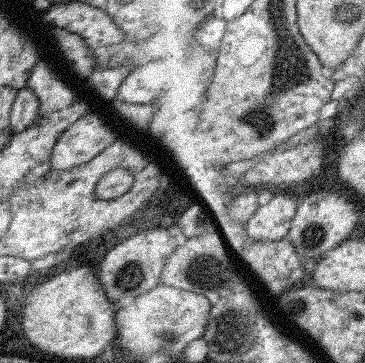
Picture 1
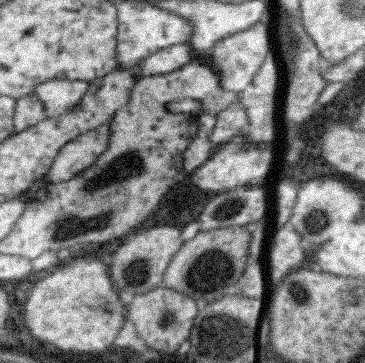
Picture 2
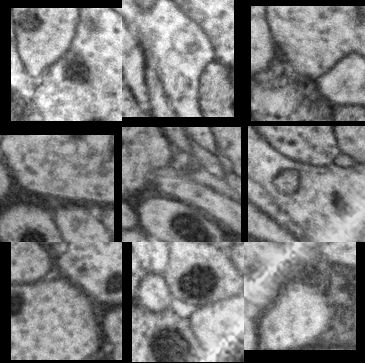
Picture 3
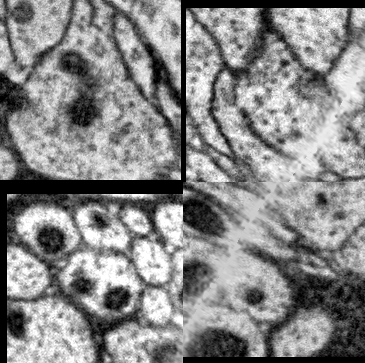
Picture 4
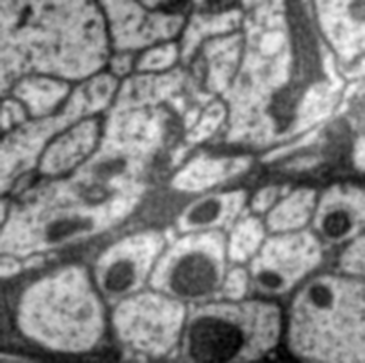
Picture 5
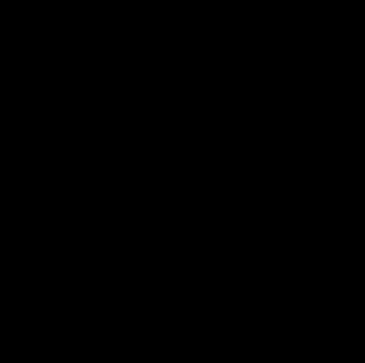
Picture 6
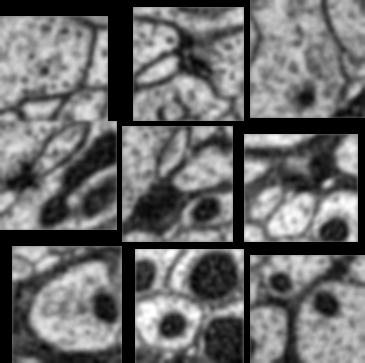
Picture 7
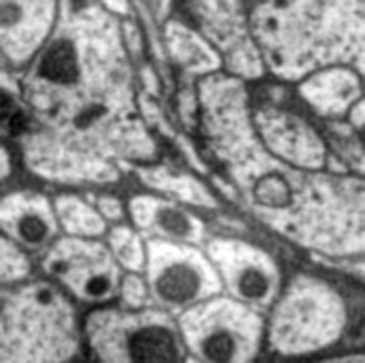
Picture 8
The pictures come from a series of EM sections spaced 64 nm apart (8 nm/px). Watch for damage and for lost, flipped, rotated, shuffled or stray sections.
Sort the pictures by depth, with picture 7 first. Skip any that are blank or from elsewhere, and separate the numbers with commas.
7, 2, 5, 1, 8, 3, 4

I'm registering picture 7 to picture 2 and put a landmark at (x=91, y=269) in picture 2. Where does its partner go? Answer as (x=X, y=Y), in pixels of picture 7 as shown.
(x=92, y=273)

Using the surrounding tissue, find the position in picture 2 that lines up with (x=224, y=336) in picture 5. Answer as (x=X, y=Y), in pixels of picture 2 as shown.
(x=232, y=336)

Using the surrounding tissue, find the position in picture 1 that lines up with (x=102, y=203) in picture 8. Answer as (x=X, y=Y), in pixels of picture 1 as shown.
(x=247, y=206)

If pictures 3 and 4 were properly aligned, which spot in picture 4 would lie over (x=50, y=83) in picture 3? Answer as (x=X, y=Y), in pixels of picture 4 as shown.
(x=39, y=71)

